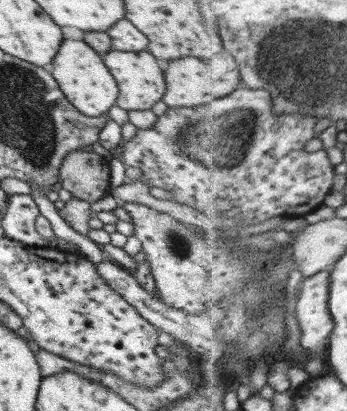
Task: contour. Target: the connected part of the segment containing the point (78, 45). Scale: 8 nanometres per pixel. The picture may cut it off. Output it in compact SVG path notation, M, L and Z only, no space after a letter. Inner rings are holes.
M62 40L57 56L48 65L50 75L58 84L67 102L87 117L106 113L117 100L118 88L111 73L103 64L101 53L95 52L82 41Z

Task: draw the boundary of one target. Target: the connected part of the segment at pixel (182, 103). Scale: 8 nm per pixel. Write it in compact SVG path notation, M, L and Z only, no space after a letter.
M219 54L219 56L208 56L207 58L185 56L171 60L171 62L167 62L162 75L165 76L165 92L160 100L168 108L202 107L210 101L217 103L217 100L235 92L243 84L239 60L235 60L229 54Z

